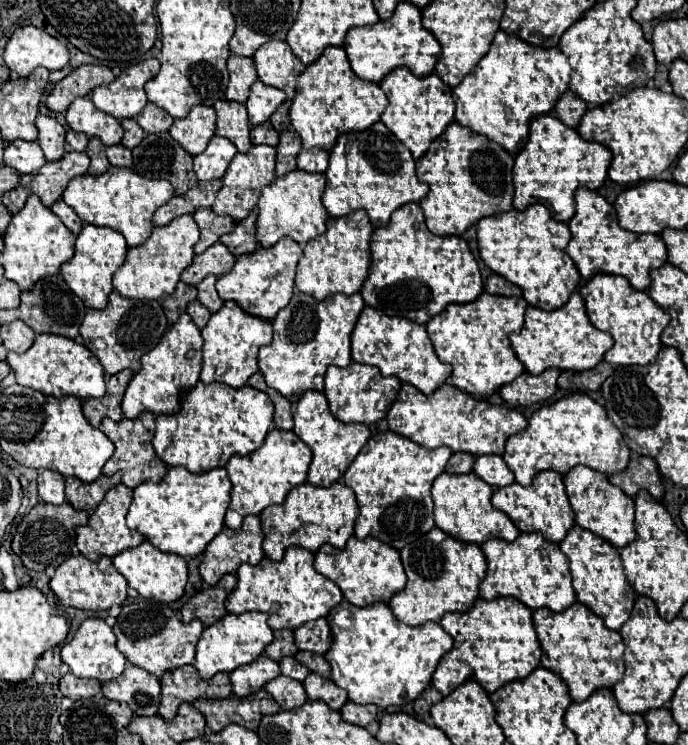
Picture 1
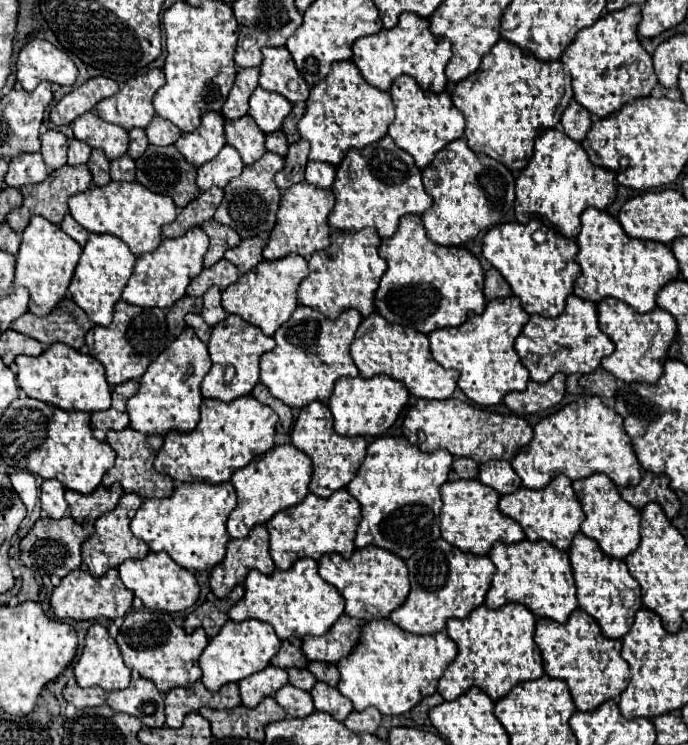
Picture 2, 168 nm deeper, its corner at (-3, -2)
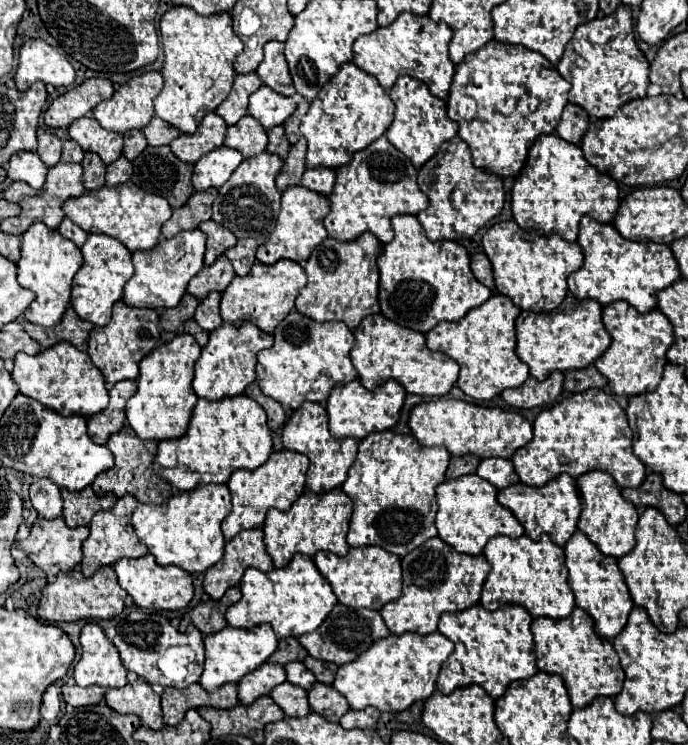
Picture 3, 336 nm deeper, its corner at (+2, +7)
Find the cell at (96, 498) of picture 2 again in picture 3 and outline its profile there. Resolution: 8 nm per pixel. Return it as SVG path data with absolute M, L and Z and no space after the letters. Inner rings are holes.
M86 487L78 493L62 489L62 499L64 499L64 511L62 517L68 527L80 527L80 525L90 525L90 519L98 511L112 509L116 503L114 495L98 497L92 487Z

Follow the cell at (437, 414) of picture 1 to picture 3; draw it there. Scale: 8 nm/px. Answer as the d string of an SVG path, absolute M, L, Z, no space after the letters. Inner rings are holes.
M430 399L416 405L410 413L410 429L420 445L442 445L452 455L478 455L510 459L532 439L532 425L518 413L504 409L478 407L458 399Z

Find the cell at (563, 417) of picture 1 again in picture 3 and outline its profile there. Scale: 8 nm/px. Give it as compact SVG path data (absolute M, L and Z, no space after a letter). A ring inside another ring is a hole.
M588 389L584 393L576 393L574 397L562 401L556 407L544 409L534 421L534 439L514 453L512 463L514 463L514 469L516 469L518 477L520 477L520 481L526 483L526 485L534 485L534 487L542 487L550 479L554 479L554 477L558 477L562 473L568 473L572 477L580 477L580 475L584 475L588 471L598 469L598 471L610 473L620 489L628 489L628 487L636 489L636 487L642 485L642 481L646 477L646 467L634 455L632 439L634 439L634 433L632 433L632 429L628 425L626 413L616 403L616 399L612 395L608 395L608 393L604 393L602 389Z

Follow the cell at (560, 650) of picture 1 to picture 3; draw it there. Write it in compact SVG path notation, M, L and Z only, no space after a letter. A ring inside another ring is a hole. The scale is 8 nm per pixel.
M574 609L566 619L550 619L538 617L532 621L534 649L538 659L538 669L544 673L554 673L564 679L570 701L574 707L586 707L596 697L616 697L624 683L624 671L620 667L618 655L612 647L610 639L596 635L594 621L582 609Z

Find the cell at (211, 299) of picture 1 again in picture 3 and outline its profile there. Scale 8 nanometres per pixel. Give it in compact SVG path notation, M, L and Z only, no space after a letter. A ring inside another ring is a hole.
M210 293L196 309L194 321L204 329L204 331L214 331L222 325L222 317L220 317L220 295L218 293Z

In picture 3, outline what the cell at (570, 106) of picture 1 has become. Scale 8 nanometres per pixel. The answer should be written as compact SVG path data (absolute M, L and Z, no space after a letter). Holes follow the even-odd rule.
M568 103L564 107L564 113L562 113L560 125L556 129L556 135L562 137L568 143L580 145L586 129L588 129L588 113L584 109L580 109L578 105Z

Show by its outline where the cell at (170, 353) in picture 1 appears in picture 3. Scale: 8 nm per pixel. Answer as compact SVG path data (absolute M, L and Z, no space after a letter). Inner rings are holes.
M188 333L174 337L170 343L154 349L148 357L140 361L138 391L126 403L126 417L130 427L140 439L178 439L186 433L192 409L198 401L192 389L194 365L200 357L200 347Z

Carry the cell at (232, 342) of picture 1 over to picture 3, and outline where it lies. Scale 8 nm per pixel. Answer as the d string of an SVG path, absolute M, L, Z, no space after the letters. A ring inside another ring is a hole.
M222 323L220 329L214 329L214 333L210 333L210 341L202 349L202 355L196 363L196 373L192 381L194 393L208 401L242 395L244 389L256 379L254 369L256 369L258 351L270 349L270 345L272 345L272 335L262 333L252 323L242 323L240 329L232 327L230 323Z

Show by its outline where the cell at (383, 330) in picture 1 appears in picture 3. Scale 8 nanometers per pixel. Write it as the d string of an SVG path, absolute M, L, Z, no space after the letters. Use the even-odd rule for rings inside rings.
M368 315L360 327L354 331L356 343L352 347L352 365L358 371L360 383L366 389L376 389L378 385L386 383L388 379L396 379L408 393L422 395L422 397L442 397L450 393L458 379L460 367L454 359L446 357L444 353L430 351L426 347L426 339L422 333L396 325L394 321L378 315Z

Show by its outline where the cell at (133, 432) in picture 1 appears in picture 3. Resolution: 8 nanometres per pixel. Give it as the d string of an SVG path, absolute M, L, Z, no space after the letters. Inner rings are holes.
M124 427L120 433L112 435L106 445L108 445L108 449L110 449L112 455L114 455L116 465L114 465L114 469L104 471L104 473L100 473L100 475L94 479L92 489L94 489L96 493L100 493L100 495L112 493L114 497L122 497L122 495L128 495L128 493L130 493L130 495L134 495L140 503L164 503L164 501L170 499L170 495L174 495L170 483L162 481L162 479L154 473L154 469L152 469L152 461L154 461L154 455L156 455L156 443L154 443L154 441L146 445L144 441L140 441L140 439L134 435L134 431L132 431L130 427Z

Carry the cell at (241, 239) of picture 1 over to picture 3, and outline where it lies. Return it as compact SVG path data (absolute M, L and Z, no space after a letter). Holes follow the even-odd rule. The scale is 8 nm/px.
M240 239L232 249L224 253L232 263L236 275L244 277L250 273L252 265L256 263L256 247L258 247L256 239Z

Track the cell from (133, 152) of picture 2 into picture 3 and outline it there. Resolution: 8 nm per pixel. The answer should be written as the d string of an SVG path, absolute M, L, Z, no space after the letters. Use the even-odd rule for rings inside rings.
M132 129L130 133L124 133L124 157L128 161L134 161L144 149L146 149L146 137L142 131Z

